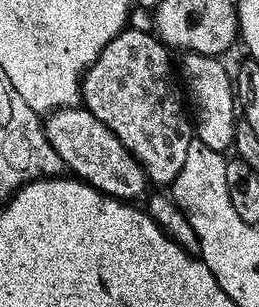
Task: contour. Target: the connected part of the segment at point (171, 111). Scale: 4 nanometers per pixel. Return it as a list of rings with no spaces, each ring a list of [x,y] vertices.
[[[126,27],[122,29],[118,37],[113,37],[107,43],[107,47],[103,47],[103,51],[97,56],[95,63],[85,70],[81,78],[81,101],[84,108],[89,109],[91,115],[95,115],[95,119],[99,119],[99,123],[103,123],[103,127],[110,129],[119,139],[119,143],[123,143],[123,147],[127,147],[127,151],[131,151],[131,155],[135,155],[135,159],[141,164],[143,171],[154,186],[165,185],[165,187],[169,187],[172,186],[173,180],[179,175],[179,171],[183,171],[183,163],[187,159],[187,147],[195,140],[195,129],[191,124],[190,114],[187,112],[187,101],[183,96],[183,89],[179,84],[174,62],[173,65],[169,62],[171,50],[164,41],[158,39],[152,32],[149,33],[144,33],[141,29]]]

